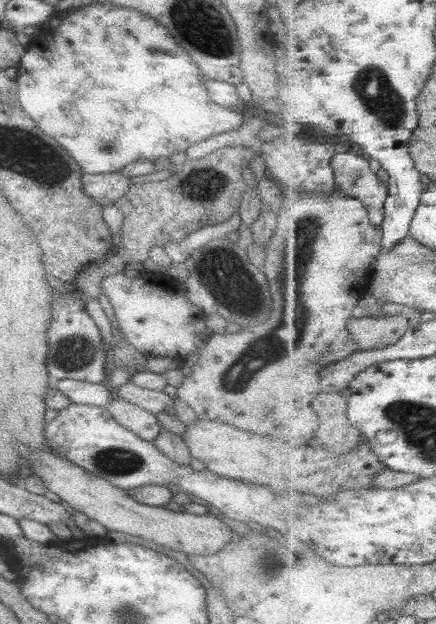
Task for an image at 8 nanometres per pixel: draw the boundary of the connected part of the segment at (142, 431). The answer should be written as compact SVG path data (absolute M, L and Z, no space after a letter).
M114 397L105 408L120 426L130 430L138 438L151 441L159 433L160 426L155 415L124 399Z

